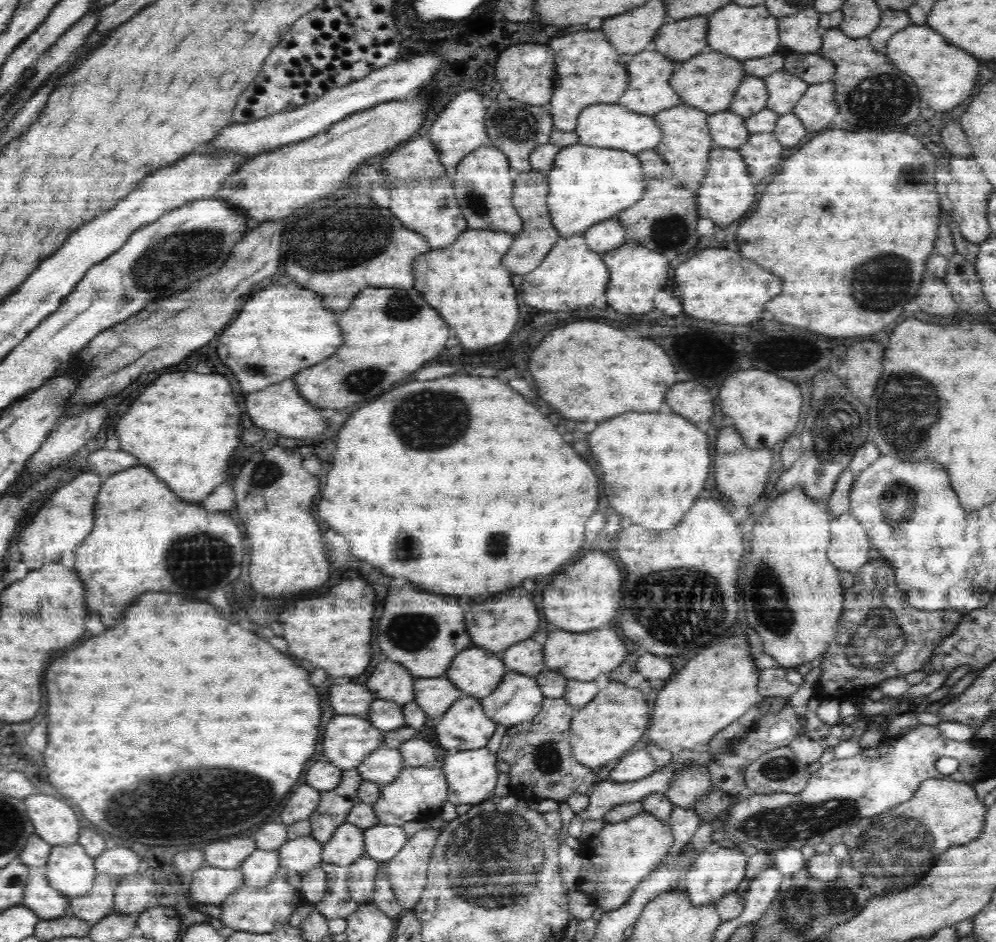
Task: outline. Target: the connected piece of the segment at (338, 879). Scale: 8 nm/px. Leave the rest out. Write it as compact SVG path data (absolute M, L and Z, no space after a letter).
M323 863L321 866L326 873L326 883L328 884L322 900L314 906L327 919L346 919L346 916L352 914L359 906L348 890L349 868L327 863Z

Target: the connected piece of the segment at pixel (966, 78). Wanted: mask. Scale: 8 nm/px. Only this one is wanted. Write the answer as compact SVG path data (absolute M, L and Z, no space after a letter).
M911 24L904 27L904 30L898 30L896 34L892 34L892 38L888 38L884 53L898 70L912 77L920 88L920 96L932 110L952 110L974 94L980 76L980 62L964 50L952 46L944 36L936 34L928 26Z

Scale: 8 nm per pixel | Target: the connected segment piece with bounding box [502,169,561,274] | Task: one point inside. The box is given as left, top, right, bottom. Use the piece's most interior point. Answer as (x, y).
(537, 236)

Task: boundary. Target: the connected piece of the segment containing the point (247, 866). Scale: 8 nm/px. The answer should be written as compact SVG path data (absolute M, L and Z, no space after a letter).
M253 851L244 858L244 863L239 867L244 876L244 883L250 887L266 887L277 876L280 870L279 859L276 851Z

